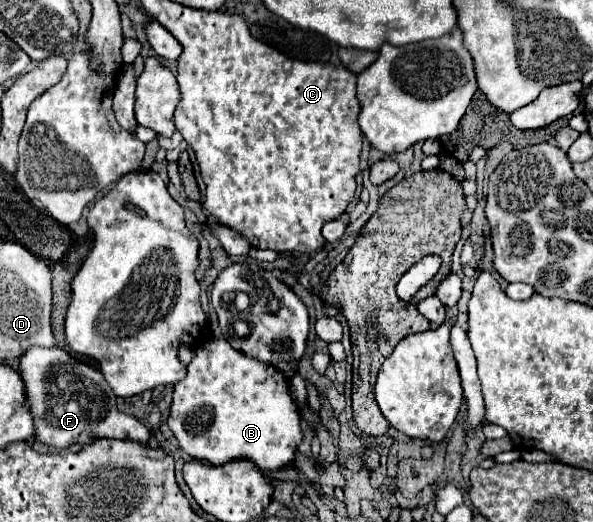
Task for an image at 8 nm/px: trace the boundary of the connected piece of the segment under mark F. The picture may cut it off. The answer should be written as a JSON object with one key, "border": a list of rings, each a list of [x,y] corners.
{"border":[[[29,347],[19,357],[19,375],[23,379],[27,407],[35,423],[35,441],[49,447],[83,445],[91,437],[149,441],[147,427],[135,417],[117,409],[117,397],[101,371],[77,361],[59,347]]]}

